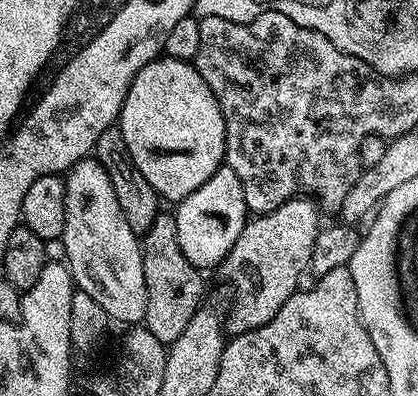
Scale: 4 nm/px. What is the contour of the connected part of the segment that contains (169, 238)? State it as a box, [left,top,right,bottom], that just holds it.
[140,212,204,344]

